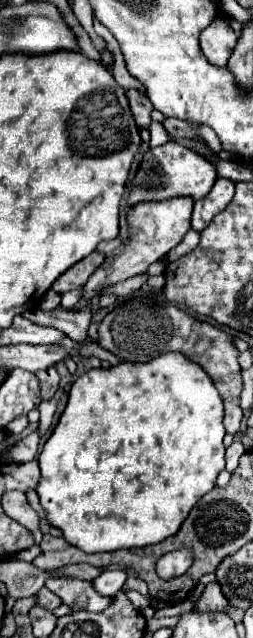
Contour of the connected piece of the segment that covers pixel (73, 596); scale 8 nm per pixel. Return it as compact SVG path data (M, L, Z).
M51 576L45 584L55 596L61 598L63 604L67 604L73 612L77 610L89 610L89 612L101 612L103 608L111 606L111 598L101 596L95 592L93 584L87 580L75 580L67 576Z

